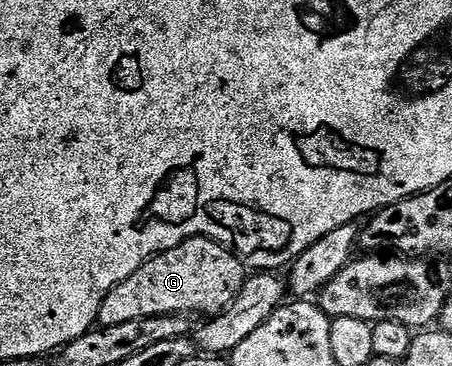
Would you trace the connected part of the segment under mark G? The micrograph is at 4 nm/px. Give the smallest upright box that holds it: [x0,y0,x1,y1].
[97,236,246,328]

